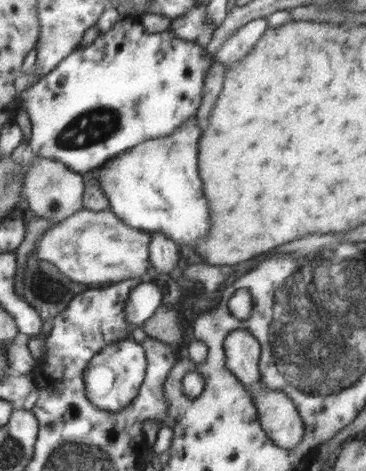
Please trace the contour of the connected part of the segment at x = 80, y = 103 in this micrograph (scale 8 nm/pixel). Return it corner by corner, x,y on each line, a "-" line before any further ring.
120,17
109,31
100,34
89,46
80,46
34,87
21,93
33,125
29,145
37,157
52,158
76,173
88,174
120,152
135,149
148,140
172,136
184,122
195,118
211,64
210,54
195,41
177,38
171,30
152,33
138,19

